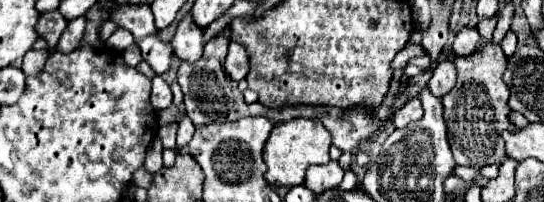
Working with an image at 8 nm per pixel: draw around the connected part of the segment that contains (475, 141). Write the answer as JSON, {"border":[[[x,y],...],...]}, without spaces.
{"border":[[[488,43],[480,53],[470,57],[456,57],[454,65],[458,69],[456,87],[442,97],[444,105],[444,121],[448,125],[448,141],[458,165],[482,169],[492,163],[500,163],[506,157],[504,149],[504,131],[514,131],[514,123],[510,121],[510,89],[502,81],[506,71],[506,55],[500,45]]]}

